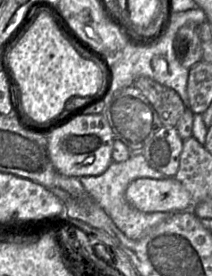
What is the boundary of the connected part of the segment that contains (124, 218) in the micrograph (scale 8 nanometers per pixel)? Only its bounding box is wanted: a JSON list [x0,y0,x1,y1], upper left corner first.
[77,152,174,239]

